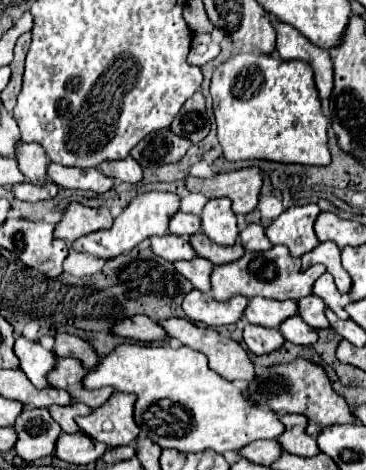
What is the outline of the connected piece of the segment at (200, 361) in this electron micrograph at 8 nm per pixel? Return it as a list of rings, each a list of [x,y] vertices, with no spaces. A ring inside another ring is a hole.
[[[125,344],[117,346],[111,354],[107,354],[99,366],[85,376],[85,388],[97,390],[111,386],[117,392],[137,394],[135,404],[135,422],[141,428],[141,434],[149,440],[157,442],[161,448],[175,448],[181,452],[205,452],[213,450],[217,454],[223,452],[239,452],[247,444],[265,438],[279,438],[285,432],[279,416],[265,404],[253,404],[245,392],[241,392],[233,382],[225,380],[217,372],[213,372],[207,364],[207,358],[193,348],[187,346],[141,346],[141,344]]]

